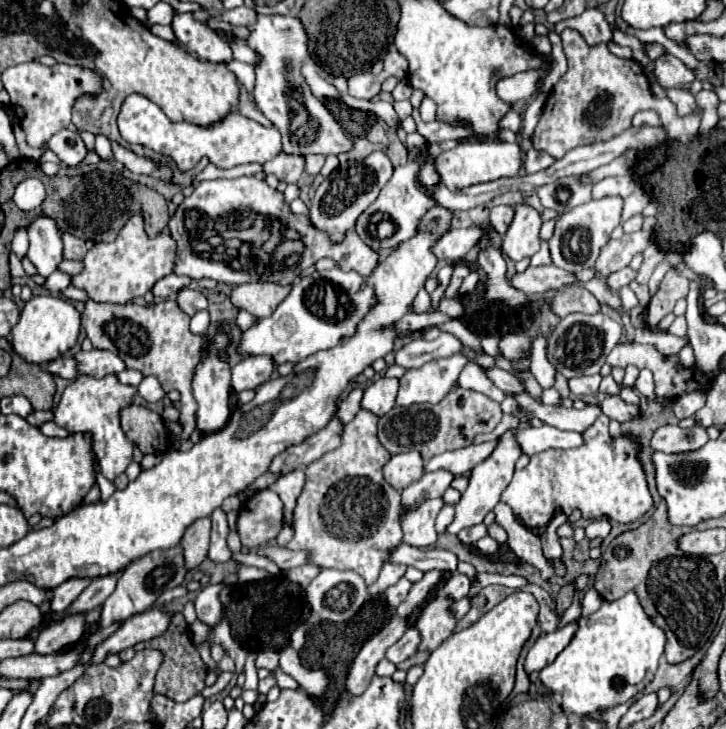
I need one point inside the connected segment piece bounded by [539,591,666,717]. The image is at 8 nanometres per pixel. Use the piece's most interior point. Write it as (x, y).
(615, 652)

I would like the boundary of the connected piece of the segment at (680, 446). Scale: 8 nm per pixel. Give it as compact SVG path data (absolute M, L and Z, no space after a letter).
M666 425L654 433L652 447L662 453L684 453L684 451L700 449L706 441L708 441L708 435L698 425L692 429Z

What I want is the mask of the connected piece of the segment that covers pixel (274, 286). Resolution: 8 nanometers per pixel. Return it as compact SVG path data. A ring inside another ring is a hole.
M244 283L232 287L230 301L234 307L244 309L254 317L262 319L268 317L280 305L280 301L284 301L290 289L292 285L282 287L278 283Z

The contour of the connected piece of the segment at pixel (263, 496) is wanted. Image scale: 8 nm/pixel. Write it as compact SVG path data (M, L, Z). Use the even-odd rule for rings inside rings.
M264 489L254 493L238 515L238 535L242 545L258 549L278 535L282 529L282 501L276 493Z

